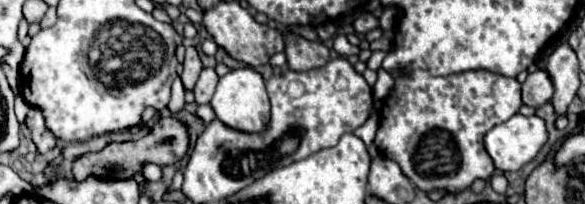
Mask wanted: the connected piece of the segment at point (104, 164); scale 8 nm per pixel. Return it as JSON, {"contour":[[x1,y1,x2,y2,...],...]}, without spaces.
{"contour":[[159,116,149,134,139,140,125,140,125,142,109,142,101,150,89,150,81,154,73,162,73,178,77,182,87,180,89,176,95,176,99,180,129,180,143,172,145,164,157,164,157,166,171,166,183,160,183,156,189,150,189,130,187,126,175,118,175,116]]}

